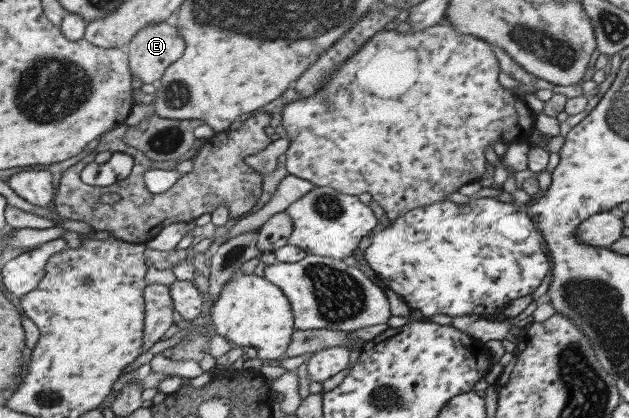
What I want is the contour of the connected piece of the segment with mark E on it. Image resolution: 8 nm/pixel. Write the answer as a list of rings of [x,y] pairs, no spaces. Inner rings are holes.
[[[172,20],[139,29],[124,48],[130,74],[143,84],[154,84],[183,52],[183,38]]]

